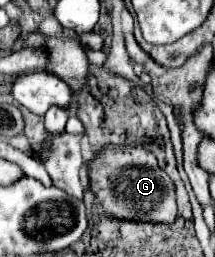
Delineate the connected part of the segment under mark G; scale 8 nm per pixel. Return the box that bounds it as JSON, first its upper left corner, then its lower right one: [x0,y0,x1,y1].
[85,148,177,224]

